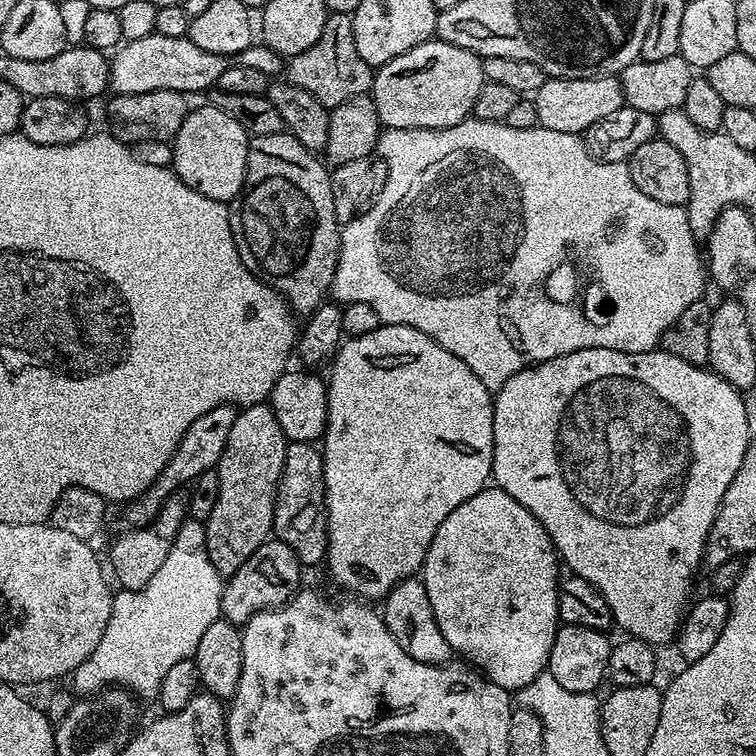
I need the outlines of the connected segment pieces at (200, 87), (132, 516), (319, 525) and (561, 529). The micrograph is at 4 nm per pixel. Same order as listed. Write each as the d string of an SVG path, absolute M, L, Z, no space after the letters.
M153 34L141 40L127 41L116 54L110 60L108 83L111 91L118 96L146 94L154 90L207 93L230 66L225 57L210 54L210 50L202 50L202 46L196 46L187 36L166 38Z
M223 404L202 414L202 418L194 418L194 422L190 422L186 434L182 434L174 454L166 462L166 466L158 474L154 483L141 496L123 505L125 525L140 528L143 524L150 524L168 496L181 486L195 480L200 472L213 471L214 465L222 458L222 450L226 446L226 438L230 438L230 426L234 426L236 414L237 409L233 405Z
M289 443L276 487L272 531L275 539L296 551L301 565L323 565L328 551L328 517L324 507L324 458L315 443Z
M583 348L558 358L550 358L544 364L529 366L514 374L494 394L494 446L492 447L491 479L514 502L526 506L534 518L546 530L559 559L569 564L571 571L590 582L606 598L612 611L615 627L633 640L645 640L647 644L671 645L680 631L680 621L686 615L689 603L688 591L692 588L692 575L706 556L708 535L714 518L720 509L722 498L742 466L742 458L748 449L748 408L741 393L707 367L691 364L663 350L650 352L619 352L609 348Z

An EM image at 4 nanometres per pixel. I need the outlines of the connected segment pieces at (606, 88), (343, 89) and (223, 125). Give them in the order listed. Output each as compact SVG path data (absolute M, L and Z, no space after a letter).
M615 76L573 80L548 78L535 92L534 99L540 119L539 127L577 134L587 132L590 126L594 126L594 122L603 122L606 118L610 118L610 114L625 107L624 91L621 90L619 79Z
M329 11L326 26L322 26L322 34L318 34L318 42L310 46L310 50L300 52L291 57L286 64L287 79L297 88L306 90L318 98L324 107L331 110L337 108L355 96L371 93L373 65L368 64L358 54L358 42L354 42L354 22L352 13L336 13Z
M210 102L205 103L205 108L193 107L171 141L171 169L190 190L198 190L206 198L235 201L244 191L249 139L242 125Z

